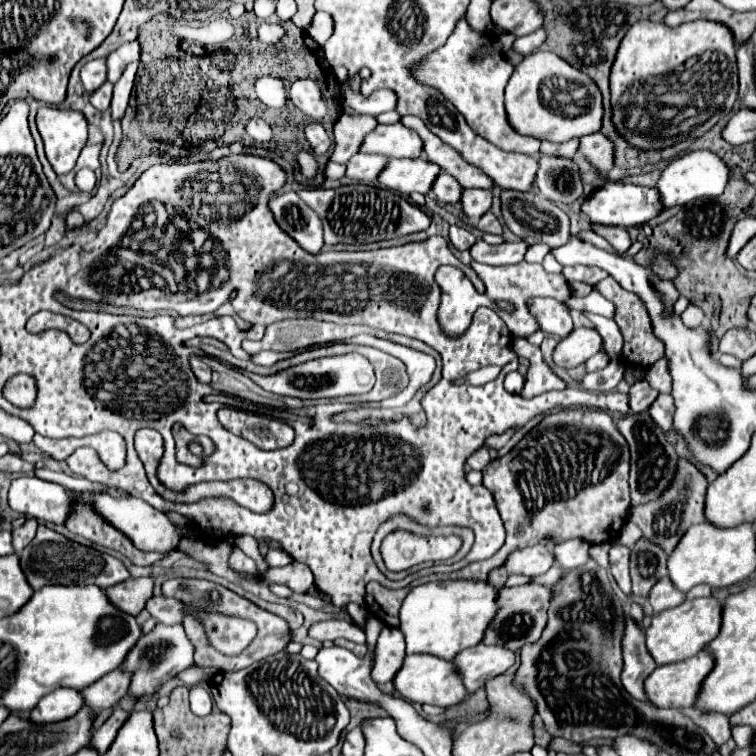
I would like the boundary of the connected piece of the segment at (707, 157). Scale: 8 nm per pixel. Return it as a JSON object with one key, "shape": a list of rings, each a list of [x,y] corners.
{"shape":[[[692,150],[668,162],[668,166],[662,170],[662,176],[658,180],[658,190],[662,192],[664,206],[672,208],[672,206],[684,206],[690,200],[698,200],[698,198],[718,198],[728,186],[728,180],[730,180],[730,170],[720,156],[708,150]]]}

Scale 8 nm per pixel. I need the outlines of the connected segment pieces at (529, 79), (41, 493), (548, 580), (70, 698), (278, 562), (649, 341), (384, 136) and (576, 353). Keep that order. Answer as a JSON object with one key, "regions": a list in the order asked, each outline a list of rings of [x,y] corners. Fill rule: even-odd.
{"regions":[[[[544,50],[532,52],[514,68],[514,74],[506,86],[506,112],[516,132],[524,136],[540,136],[540,140],[552,140],[552,142],[566,142],[572,138],[582,138],[586,134],[598,132],[602,128],[602,116],[604,116],[602,92],[596,86],[596,82],[578,68],[570,66],[554,52]]],[[[36,476],[16,478],[10,486],[8,502],[20,514],[54,524],[64,524],[72,506],[70,492],[64,486],[44,482]]],[[[554,564],[544,576],[534,578],[534,582],[536,582],[536,584],[544,584],[544,586],[552,586],[552,584],[556,584],[556,582],[560,580],[560,576],[564,576],[564,574],[566,574],[566,570],[564,570],[560,564]]],[[[56,688],[40,704],[32,710],[30,720],[36,720],[38,724],[48,724],[56,720],[66,720],[68,716],[76,714],[84,706],[84,696],[76,688]]],[[[270,548],[270,550],[268,550],[268,554],[266,554],[264,558],[266,558],[266,562],[268,562],[268,566],[270,566],[270,568],[286,566],[286,564],[290,564],[290,562],[292,562],[292,556],[290,556],[288,552],[280,550],[280,548]]],[[[610,276],[598,282],[598,286],[602,286],[602,296],[616,306],[614,320],[620,326],[620,332],[624,336],[624,350],[622,350],[624,364],[652,366],[656,360],[660,360],[664,356],[664,344],[660,344],[656,336],[652,336],[652,326],[648,324],[648,312],[644,310],[644,304],[640,304],[640,298],[632,296],[630,292],[624,292],[624,288],[620,288],[620,284],[616,284]]],[[[378,124],[360,148],[362,152],[380,152],[390,158],[418,158],[422,154],[422,140],[404,124]]],[[[576,328],[554,350],[554,362],[562,368],[576,368],[602,350],[602,336],[592,328]]]]}

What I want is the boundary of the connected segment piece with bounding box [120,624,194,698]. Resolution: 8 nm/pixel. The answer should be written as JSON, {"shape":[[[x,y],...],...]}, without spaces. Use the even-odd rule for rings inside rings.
{"shape":[[[158,624],[150,634],[144,634],[136,648],[132,648],[132,652],[128,654],[128,660],[124,660],[124,664],[120,668],[128,668],[128,672],[134,674],[132,678],[132,688],[130,688],[130,696],[146,696],[146,694],[154,694],[164,682],[168,682],[170,678],[174,678],[178,672],[186,670],[188,666],[194,664],[194,648],[184,632],[182,626],[164,626],[164,624]],[[154,646],[164,646],[164,652],[158,656],[158,662],[152,662],[152,654],[148,654],[150,648]]]}

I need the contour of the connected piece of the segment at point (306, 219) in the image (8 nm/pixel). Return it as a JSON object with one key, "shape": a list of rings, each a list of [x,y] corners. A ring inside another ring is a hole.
{"shape":[[[296,192],[274,196],[270,200],[270,208],[278,226],[288,232],[304,250],[310,254],[318,254],[322,250],[322,220],[300,200]]]}

